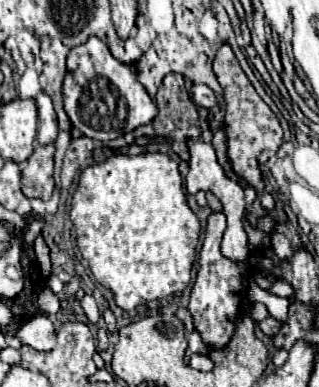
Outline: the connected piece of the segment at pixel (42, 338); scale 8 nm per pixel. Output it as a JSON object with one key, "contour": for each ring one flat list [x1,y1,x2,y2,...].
{"contour":[[34,315,18,329,16,335,24,345,34,347,36,351,50,351,56,347,54,325,46,315]]}

